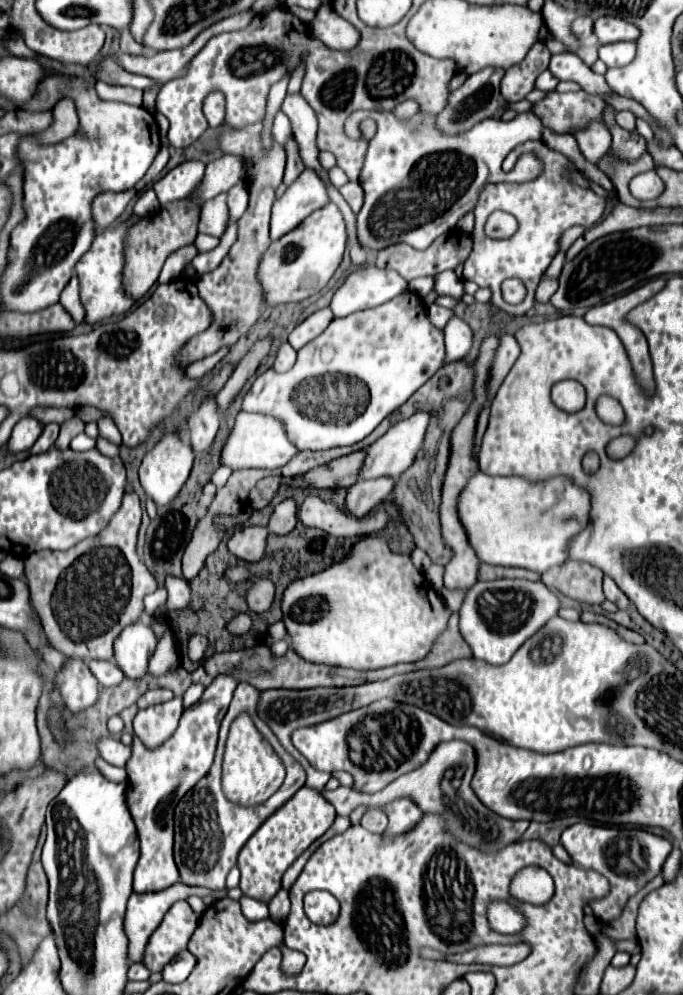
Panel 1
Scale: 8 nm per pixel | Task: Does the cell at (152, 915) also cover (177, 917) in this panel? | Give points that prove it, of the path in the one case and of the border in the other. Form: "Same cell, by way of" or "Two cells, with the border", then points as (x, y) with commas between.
Two cells, with the border (143, 963), (149, 939), (156, 931), (156, 928), (163, 922), (168, 910), (171, 910), (171, 907), (176, 902), (187, 901)

